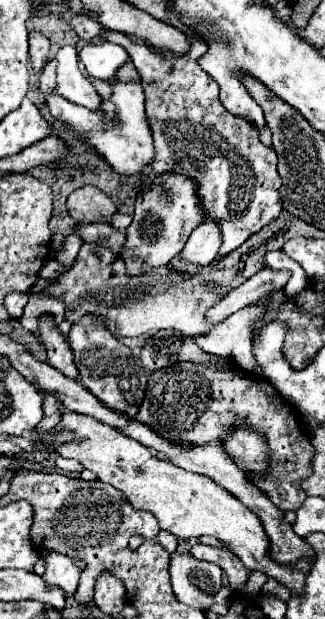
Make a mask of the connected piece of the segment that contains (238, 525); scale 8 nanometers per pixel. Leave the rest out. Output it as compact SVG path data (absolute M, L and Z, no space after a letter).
M65 410L61 422L57 424L57 430L69 430L75 434L71 442L55 444L55 452L59 456L79 460L87 470L97 476L97 480L121 490L135 510L151 512L157 518L161 530L167 530L179 540L215 536L223 542L225 550L229 550L243 562L249 572L259 570L265 576L275 578L291 590L291 596L299 596L305 592L305 574L293 570L291 566L277 564L269 556L271 544L259 516L243 506L233 494L227 494L227 490L223 490L219 484L211 482L211 478L187 472L171 462L155 458L137 440L131 440L119 430L85 414Z

